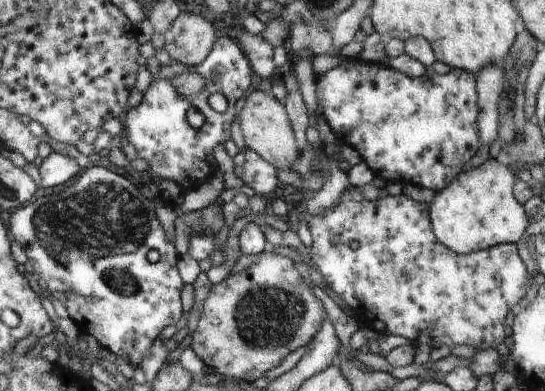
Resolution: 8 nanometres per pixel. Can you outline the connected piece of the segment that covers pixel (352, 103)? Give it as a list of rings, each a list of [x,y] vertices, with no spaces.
[[[345,59],[337,67],[316,77],[318,106],[341,146],[355,149],[375,177],[385,182],[411,184],[429,191],[441,191],[456,180],[480,148],[477,133],[477,93],[475,77],[464,69],[440,75],[429,70],[422,78],[411,78],[391,67]]]

